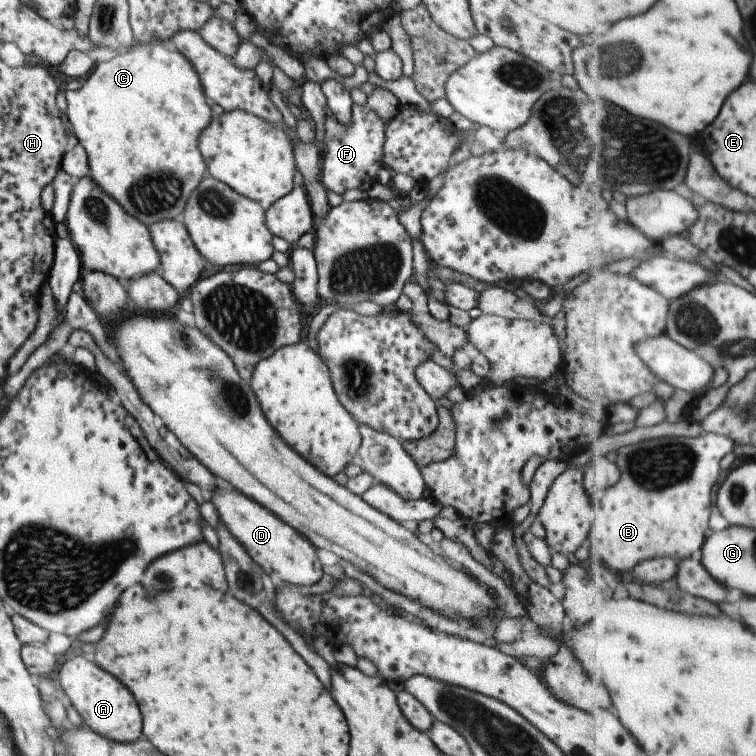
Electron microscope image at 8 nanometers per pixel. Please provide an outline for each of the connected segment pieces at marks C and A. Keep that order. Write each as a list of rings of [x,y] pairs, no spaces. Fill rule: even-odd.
[[[169,39],[133,41],[130,47],[107,62],[97,63],[81,88],[66,90],[64,113],[78,144],[85,151],[87,176],[128,215],[148,227],[165,218],[180,219],[189,195],[206,173],[205,163],[197,150],[197,136],[212,117],[197,71],[187,57],[171,46]],[[139,150],[145,150],[145,162],[139,160]]]
[[[77,653],[74,658],[63,661],[56,674],[57,679],[55,681],[66,694],[70,704],[73,705],[75,712],[79,714],[87,729],[91,729],[95,734],[118,743],[132,743],[142,736],[142,718],[135,699],[114,676],[96,665],[91,657],[85,657]]]

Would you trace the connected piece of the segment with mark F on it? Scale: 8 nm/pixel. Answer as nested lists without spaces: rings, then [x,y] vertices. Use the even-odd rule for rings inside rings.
[[[365,102],[352,104],[350,121],[341,124],[333,113],[327,113],[323,107],[323,143],[325,156],[321,164],[321,182],[326,190],[343,194],[347,189],[369,188],[376,182],[376,172],[383,166],[381,160],[382,146],[385,142],[385,121]]]

